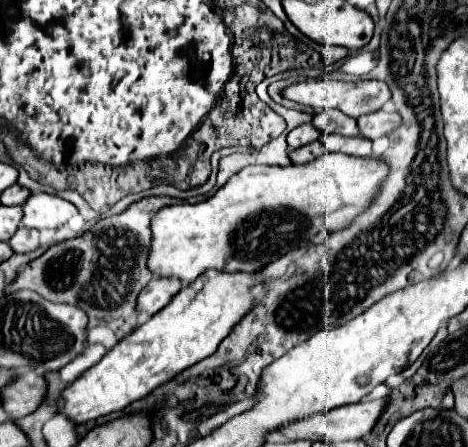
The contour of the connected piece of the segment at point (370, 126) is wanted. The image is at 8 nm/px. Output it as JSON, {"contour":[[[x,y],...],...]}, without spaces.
{"contour":[[[378,110],[374,114],[366,114],[358,118],[358,130],[360,136],[368,140],[376,140],[380,136],[386,136],[390,130],[400,126],[400,116],[396,112],[384,112]]]}

